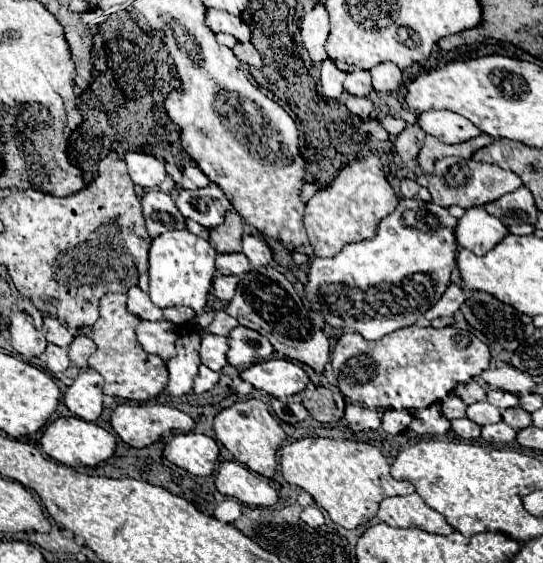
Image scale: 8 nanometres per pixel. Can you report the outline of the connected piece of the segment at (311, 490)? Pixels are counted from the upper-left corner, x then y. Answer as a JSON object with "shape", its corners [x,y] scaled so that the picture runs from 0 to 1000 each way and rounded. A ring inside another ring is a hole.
{"shape":[[[565,776],[565,780],[551,780],[543,787],[532,787],[517,798],[517,837],[521,837],[521,847],[536,861],[551,861],[554,869],[562,869],[580,886],[580,893],[606,911],[610,925],[635,940],[654,940],[654,936],[683,925],[694,915],[702,886],[724,883],[724,879],[753,879],[764,872],[764,865],[753,854],[731,854],[720,847],[716,822],[694,794],[669,787],[669,783],[646,783],[646,780]]]}

